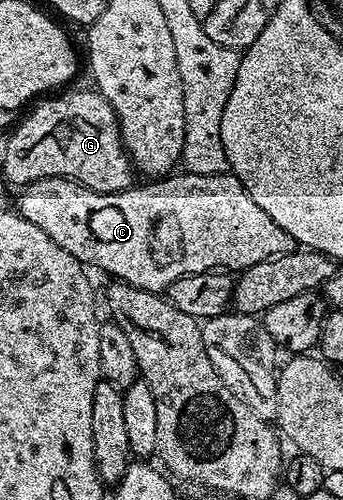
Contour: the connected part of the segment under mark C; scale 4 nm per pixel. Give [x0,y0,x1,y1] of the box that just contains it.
[16,173,296,292]

